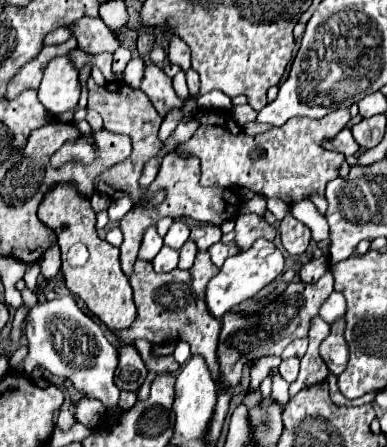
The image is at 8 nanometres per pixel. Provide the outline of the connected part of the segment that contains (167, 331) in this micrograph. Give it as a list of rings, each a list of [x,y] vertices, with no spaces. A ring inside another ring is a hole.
[[[199,252],[195,264],[189,270],[171,270],[167,274],[157,274],[147,260],[139,260],[133,264],[133,272],[129,282],[133,286],[133,302],[137,306],[137,318],[131,328],[117,332],[117,338],[123,342],[133,342],[137,338],[145,338],[151,344],[167,344],[177,340],[189,342],[191,354],[199,354],[205,358],[213,378],[219,376],[217,364],[217,338],[221,330],[221,320],[213,318],[205,306],[205,286],[219,272],[219,268],[211,262],[209,252]]]

